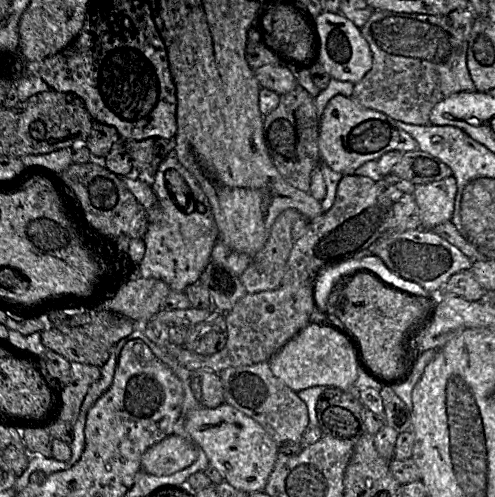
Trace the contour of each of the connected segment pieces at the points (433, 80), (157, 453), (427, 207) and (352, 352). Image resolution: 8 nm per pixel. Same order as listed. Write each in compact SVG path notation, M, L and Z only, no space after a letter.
M469 8L446 15L374 10L361 28L361 34L371 49L373 64L362 80L354 85L351 98L359 105L379 111L397 122L431 125L431 112L439 102L456 93L476 91L467 67L468 41L475 18Z
M171 434L149 447L141 457L141 469L156 476L174 474L197 459L197 451L185 438Z
M453 176L428 184L416 185L413 195L419 207L422 229L431 230L438 224L451 221L456 193L457 184Z
M311 323L287 341L268 361L275 377L294 392L314 386L354 390L360 367L356 342L332 323Z

